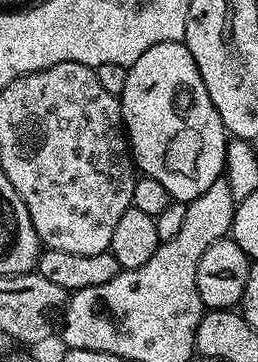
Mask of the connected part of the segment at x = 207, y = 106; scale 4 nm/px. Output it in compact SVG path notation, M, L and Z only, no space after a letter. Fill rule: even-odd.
M174 40L149 46L127 69L121 103L128 145L135 141L135 120L207 120L207 128L195 128L195 136L191 136L191 128L179 128L179 132L167 132L163 128L159 136L151 132L147 140L139 140L139 157L134 160L136 169L142 175L157 178L169 190L172 201L179 202L179 176L187 176L191 144L225 144L221 114L217 114L213 98L209 98L209 90L201 82L197 62L191 60L186 43ZM199 132L211 132L211 136L199 136Z

